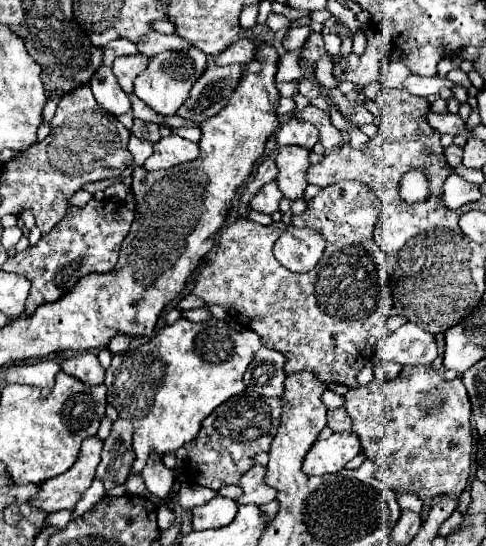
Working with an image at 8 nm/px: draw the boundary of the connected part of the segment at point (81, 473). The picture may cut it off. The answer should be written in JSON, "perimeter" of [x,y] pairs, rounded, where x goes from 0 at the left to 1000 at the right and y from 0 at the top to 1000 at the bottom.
{"perimeter":[[[183,800],[167,815],[158,848],[150,848],[134,870],[80,885],[80,903],[64,914],[64,925],[93,940],[150,932],[195,874],[195,855],[208,844],[208,819],[212,811],[200,800]]]}

